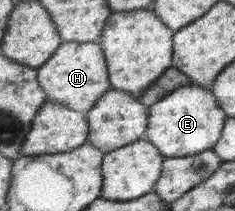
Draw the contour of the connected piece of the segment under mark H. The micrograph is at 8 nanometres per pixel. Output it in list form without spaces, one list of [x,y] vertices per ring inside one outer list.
[[[63,40],[57,52],[38,68],[38,81],[44,86],[49,100],[57,101],[86,116],[97,101],[111,88],[108,61],[101,44],[97,42],[67,42]]]

